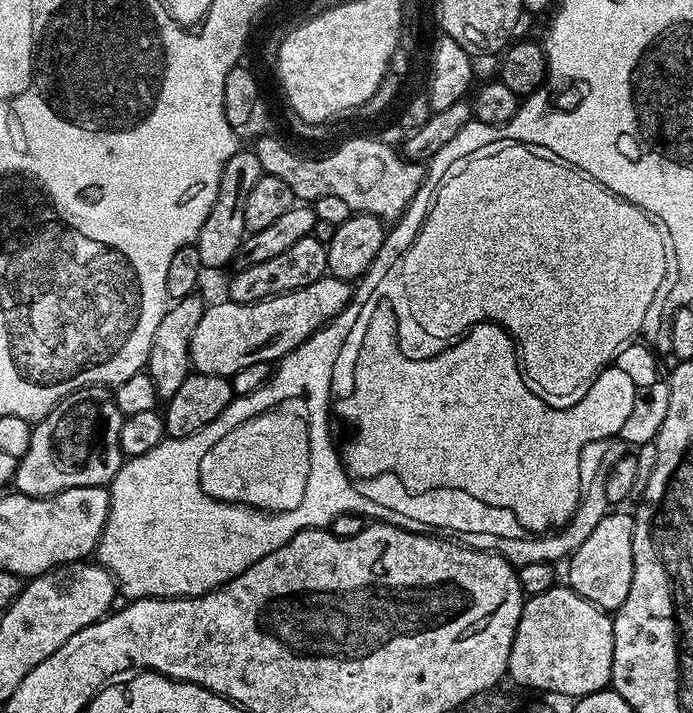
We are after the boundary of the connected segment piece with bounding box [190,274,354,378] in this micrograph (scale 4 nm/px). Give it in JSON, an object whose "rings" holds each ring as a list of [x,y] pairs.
{"rings":[[[325,274],[318,282],[310,282],[310,286],[253,304],[236,304],[230,299],[225,299],[224,304],[209,303],[202,322],[198,322],[198,330],[194,330],[194,338],[190,338],[192,368],[202,374],[231,378],[246,366],[279,362],[290,350],[302,346],[322,325],[333,320],[350,303],[353,291],[349,281]]]}

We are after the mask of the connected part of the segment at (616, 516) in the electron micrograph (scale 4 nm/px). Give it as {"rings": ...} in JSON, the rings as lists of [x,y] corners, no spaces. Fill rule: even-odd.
{"rings":[[[608,510],[598,522],[598,526],[567,561],[567,587],[573,588],[582,598],[586,598],[594,606],[605,610],[615,610],[626,602],[626,594],[630,594],[630,582],[634,578],[634,526],[633,513],[624,510]]]}

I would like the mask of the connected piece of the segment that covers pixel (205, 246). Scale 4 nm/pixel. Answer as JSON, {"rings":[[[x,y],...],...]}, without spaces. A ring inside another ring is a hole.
{"rings":[[[237,150],[222,166],[222,178],[218,182],[214,206],[210,206],[210,214],[206,214],[206,222],[202,222],[202,230],[194,241],[205,270],[224,268],[231,260],[235,261],[239,257],[246,235],[246,194],[250,194],[254,182],[258,182],[262,175],[265,175],[264,167],[252,150]]]}

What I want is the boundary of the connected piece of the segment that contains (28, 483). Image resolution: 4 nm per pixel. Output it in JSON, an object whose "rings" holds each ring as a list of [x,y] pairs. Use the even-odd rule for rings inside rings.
{"rings":[[[89,384],[87,388],[66,394],[52,407],[50,414],[33,427],[30,450],[19,457],[16,465],[15,491],[27,496],[53,496],[74,486],[111,485],[126,460],[120,445],[124,418],[122,410],[118,410],[118,402],[111,387]]]}

